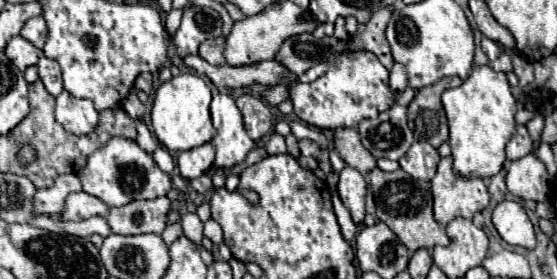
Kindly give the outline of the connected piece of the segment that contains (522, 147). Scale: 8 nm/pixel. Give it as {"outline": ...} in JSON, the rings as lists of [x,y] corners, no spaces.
{"outline":[[[516,126],[516,134],[506,144],[506,156],[508,156],[508,160],[524,158],[530,152],[532,152],[532,138],[530,138],[528,128],[526,126]]]}

